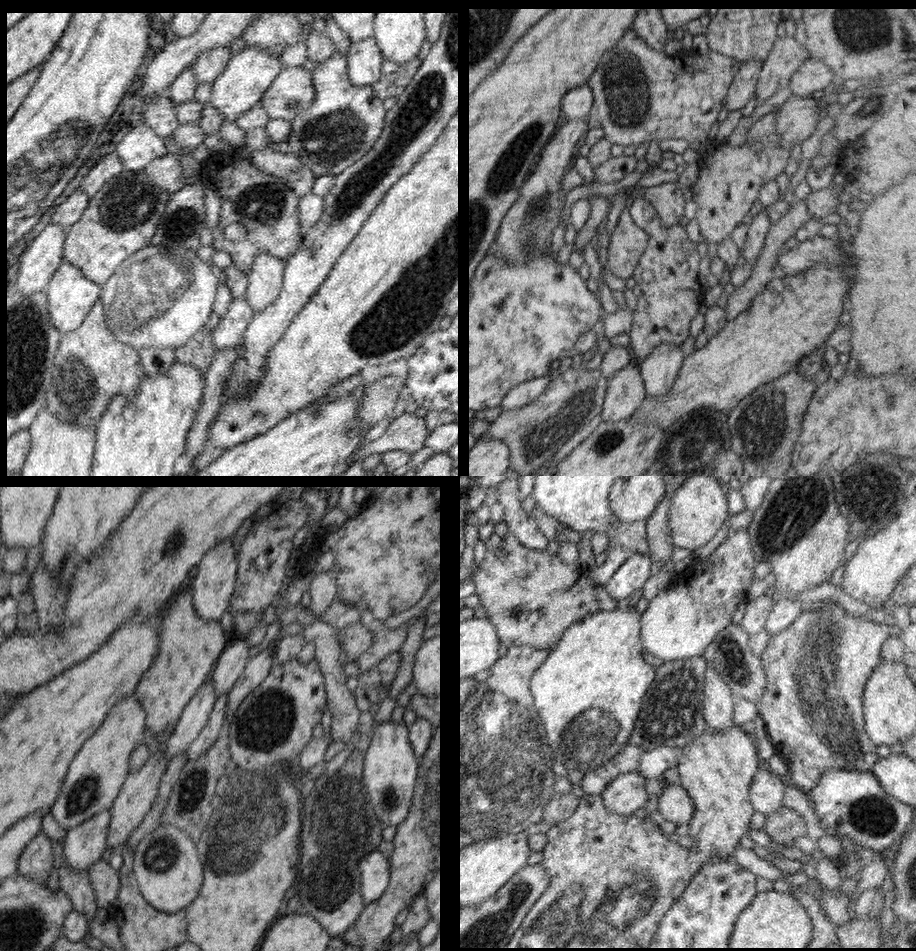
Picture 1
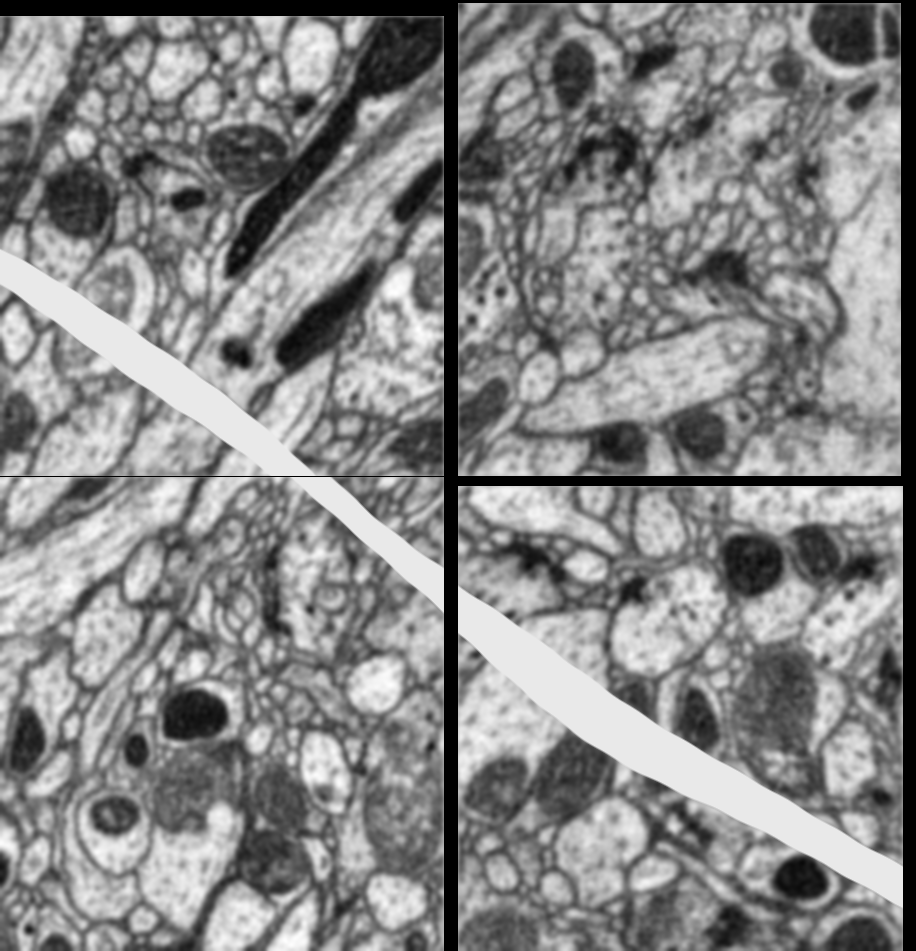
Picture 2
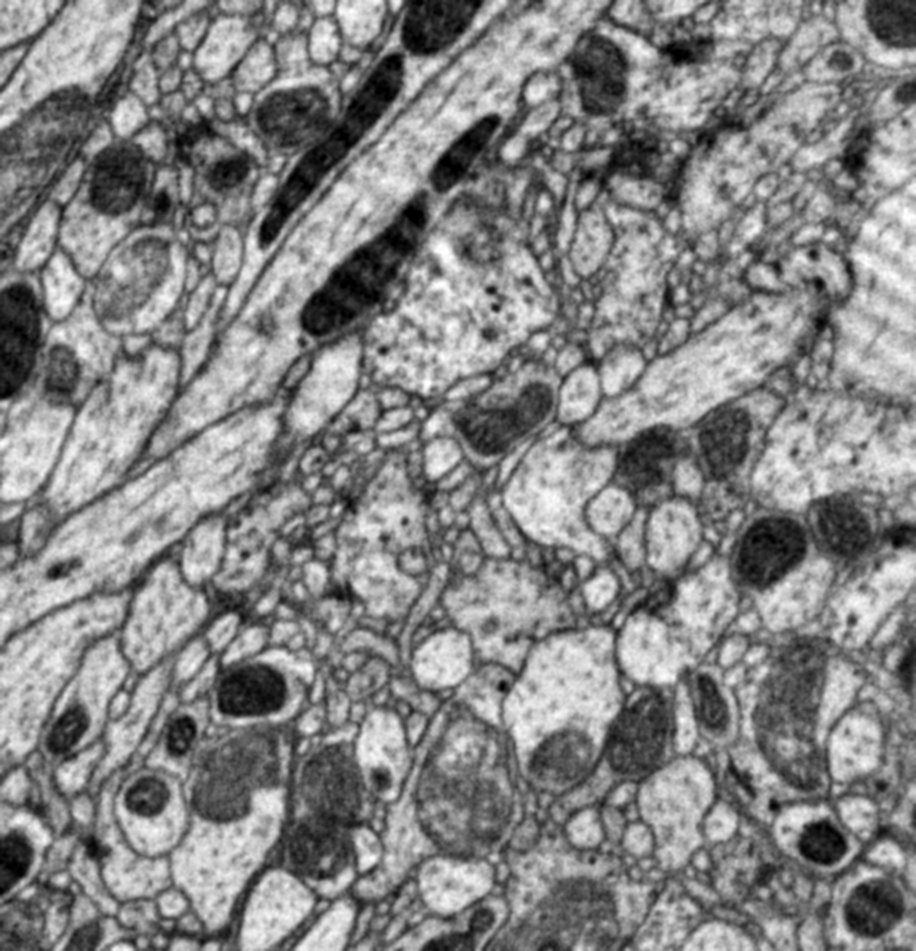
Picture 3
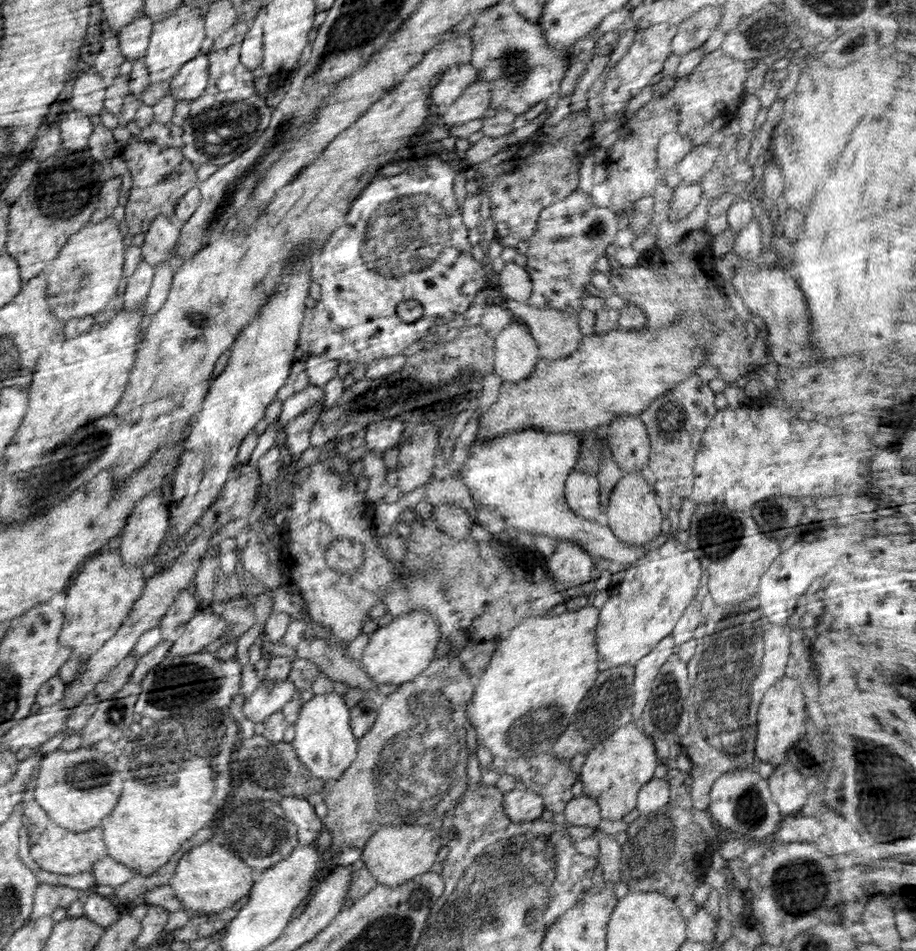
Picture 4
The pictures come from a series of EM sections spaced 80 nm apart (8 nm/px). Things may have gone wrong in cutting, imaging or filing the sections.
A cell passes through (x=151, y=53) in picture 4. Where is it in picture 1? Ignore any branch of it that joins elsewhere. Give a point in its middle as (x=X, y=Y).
(x=239, y=89)

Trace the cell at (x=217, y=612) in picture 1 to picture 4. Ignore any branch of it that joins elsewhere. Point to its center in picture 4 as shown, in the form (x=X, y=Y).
(x=141, y=540)

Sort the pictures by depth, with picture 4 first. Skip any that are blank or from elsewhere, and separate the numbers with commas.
4, 2, 3, 1

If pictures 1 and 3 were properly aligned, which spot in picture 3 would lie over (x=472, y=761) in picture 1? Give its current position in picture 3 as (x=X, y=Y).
(x=444, y=778)

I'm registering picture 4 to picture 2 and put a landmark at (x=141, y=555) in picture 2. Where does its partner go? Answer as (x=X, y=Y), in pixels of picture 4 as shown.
(x=142, y=527)

